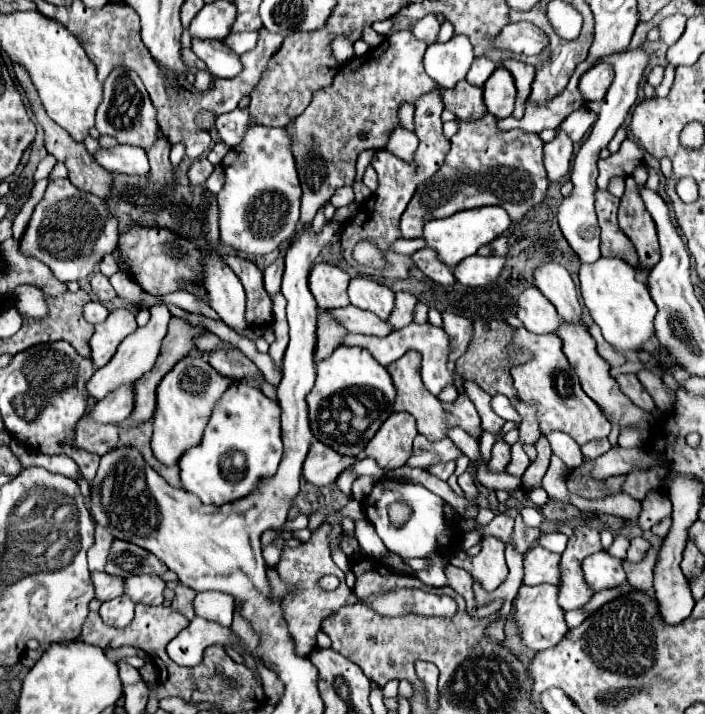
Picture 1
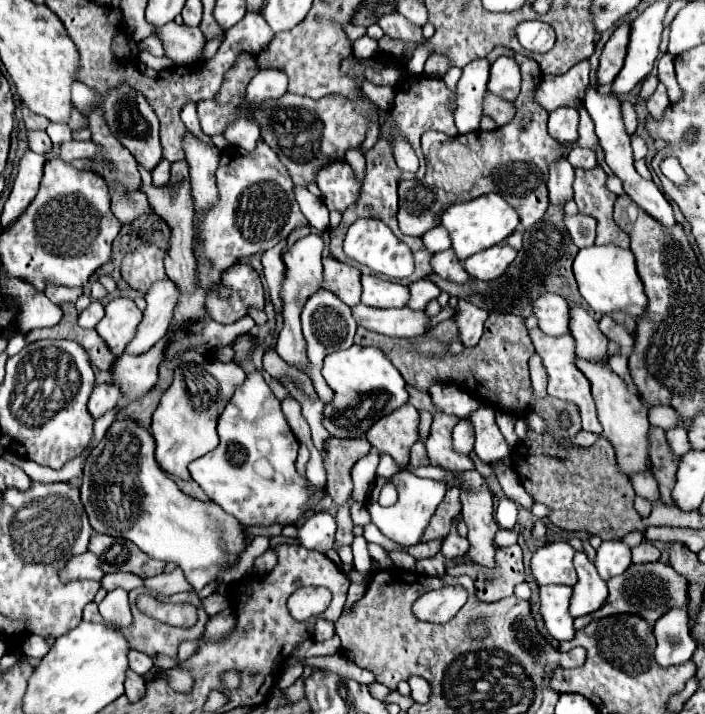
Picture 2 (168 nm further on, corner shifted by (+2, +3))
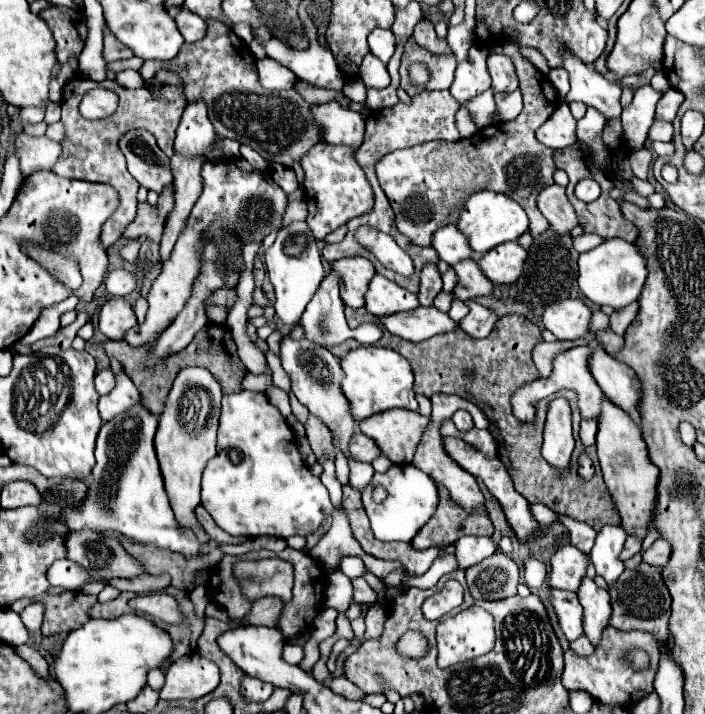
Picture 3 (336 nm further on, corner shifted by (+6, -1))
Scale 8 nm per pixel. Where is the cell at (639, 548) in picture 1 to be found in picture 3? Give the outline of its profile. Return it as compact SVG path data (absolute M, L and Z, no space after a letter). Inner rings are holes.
M659 538L649 550L643 552L643 562L651 564L651 566L665 566L667 560L669 560L669 552L671 552L669 542Z

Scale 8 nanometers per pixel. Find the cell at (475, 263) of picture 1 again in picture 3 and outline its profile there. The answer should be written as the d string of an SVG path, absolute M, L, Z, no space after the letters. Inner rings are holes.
M505 242L477 258L477 266L493 284L513 284L523 272L527 250L517 242Z

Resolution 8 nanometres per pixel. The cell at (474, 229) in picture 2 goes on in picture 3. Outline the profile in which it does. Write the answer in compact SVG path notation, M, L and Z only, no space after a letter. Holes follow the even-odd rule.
M483 190L483 192L473 194L465 202L463 210L459 212L455 226L459 228L459 232L465 234L471 250L475 254L483 254L483 252L489 252L491 248L495 248L501 242L517 240L523 232L527 232L527 224L529 224L527 214L515 200L509 200L509 196L501 196L501 194Z

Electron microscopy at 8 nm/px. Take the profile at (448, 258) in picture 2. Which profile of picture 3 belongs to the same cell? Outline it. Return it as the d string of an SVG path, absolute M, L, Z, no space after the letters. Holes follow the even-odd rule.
M461 260L453 264L451 268L455 270L455 276L457 276L453 292L459 300L487 296L493 292L493 282L483 276L483 272L477 268L473 260Z

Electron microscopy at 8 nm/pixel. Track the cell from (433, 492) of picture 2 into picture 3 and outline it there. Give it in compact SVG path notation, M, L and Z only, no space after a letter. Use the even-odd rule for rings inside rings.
M391 466L385 474L375 474L369 488L363 492L363 506L371 522L371 530L381 542L411 542L413 536L421 530L421 526L431 518L439 504L437 484L429 480L421 470L409 466ZM383 486L387 490L387 498L383 502L373 500L373 488Z

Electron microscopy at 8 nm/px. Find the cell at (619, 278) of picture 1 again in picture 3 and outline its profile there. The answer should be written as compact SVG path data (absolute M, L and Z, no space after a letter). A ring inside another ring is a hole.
M605 240L597 248L579 254L579 288L597 306L611 306L615 310L625 308L627 304L635 302L641 294L643 282L647 278L647 268L645 268L645 258L639 254L635 244L629 244L625 240Z

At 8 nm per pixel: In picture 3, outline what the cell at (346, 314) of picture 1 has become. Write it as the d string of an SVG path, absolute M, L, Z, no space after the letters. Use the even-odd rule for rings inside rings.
M415 308L409 312L397 312L391 316L381 316L379 322L393 334L409 342L423 342L435 334L451 332L457 324L437 308Z

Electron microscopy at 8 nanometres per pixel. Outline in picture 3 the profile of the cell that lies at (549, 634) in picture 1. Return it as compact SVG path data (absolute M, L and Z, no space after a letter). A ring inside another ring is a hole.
M549 590L549 602L559 618L559 626L569 642L577 640L583 634L583 624L581 624L581 604L577 600L575 592L569 590Z

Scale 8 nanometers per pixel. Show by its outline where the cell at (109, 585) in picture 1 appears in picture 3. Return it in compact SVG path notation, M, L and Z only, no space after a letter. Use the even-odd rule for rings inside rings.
M145 574L145 576L135 576L135 578L113 578L113 580L107 580L109 586L125 592L157 592L165 586L169 586L169 576L151 576L151 574Z

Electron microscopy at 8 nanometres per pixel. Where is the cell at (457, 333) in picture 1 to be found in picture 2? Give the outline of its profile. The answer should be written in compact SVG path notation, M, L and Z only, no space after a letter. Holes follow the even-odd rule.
M459 300L457 308L459 308L459 316L455 322L459 326L459 338L465 346L475 346L483 336L483 324L489 314L467 300Z

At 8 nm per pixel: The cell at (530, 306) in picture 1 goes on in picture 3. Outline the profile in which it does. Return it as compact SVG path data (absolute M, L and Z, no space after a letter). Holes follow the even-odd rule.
M581 300L553 302L543 312L543 324L557 340L577 340L589 332L591 310Z

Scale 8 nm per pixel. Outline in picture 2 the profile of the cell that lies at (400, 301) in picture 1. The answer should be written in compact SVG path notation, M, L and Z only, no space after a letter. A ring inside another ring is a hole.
M421 278L421 280L413 282L409 286L409 290L411 290L411 298L409 298L407 306L413 310L423 310L427 306L427 302L437 298L441 292L429 278Z

